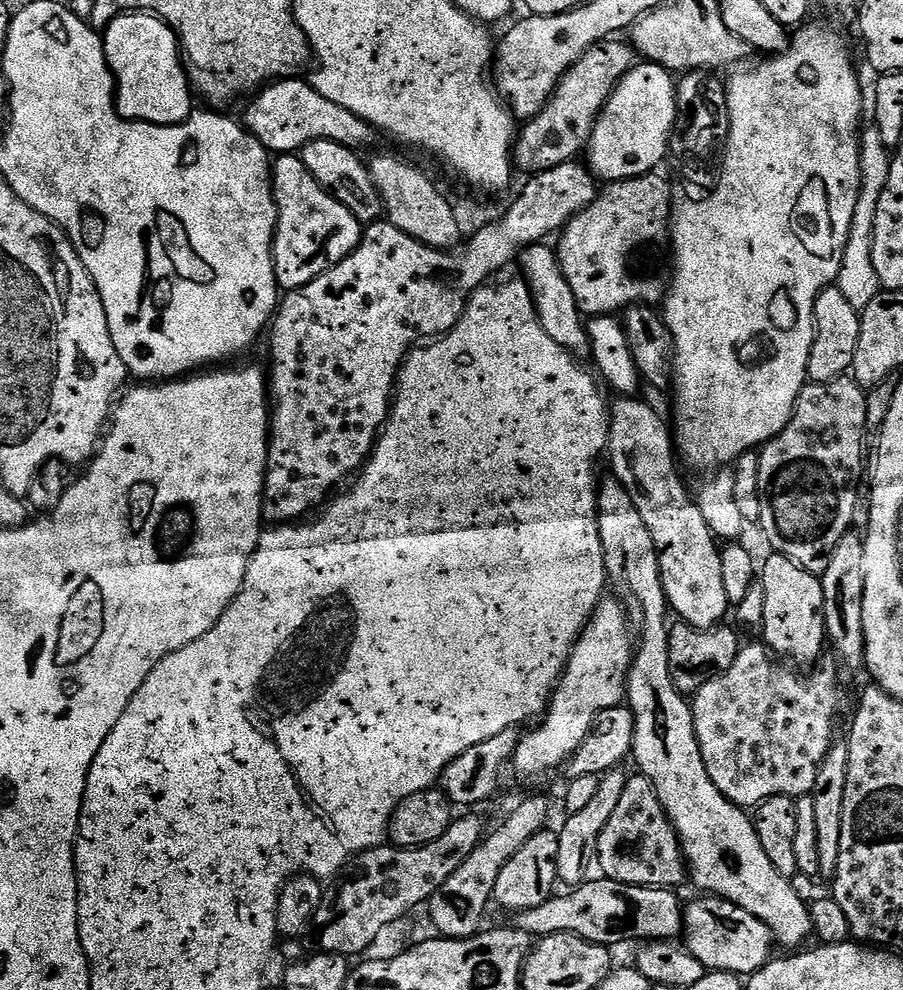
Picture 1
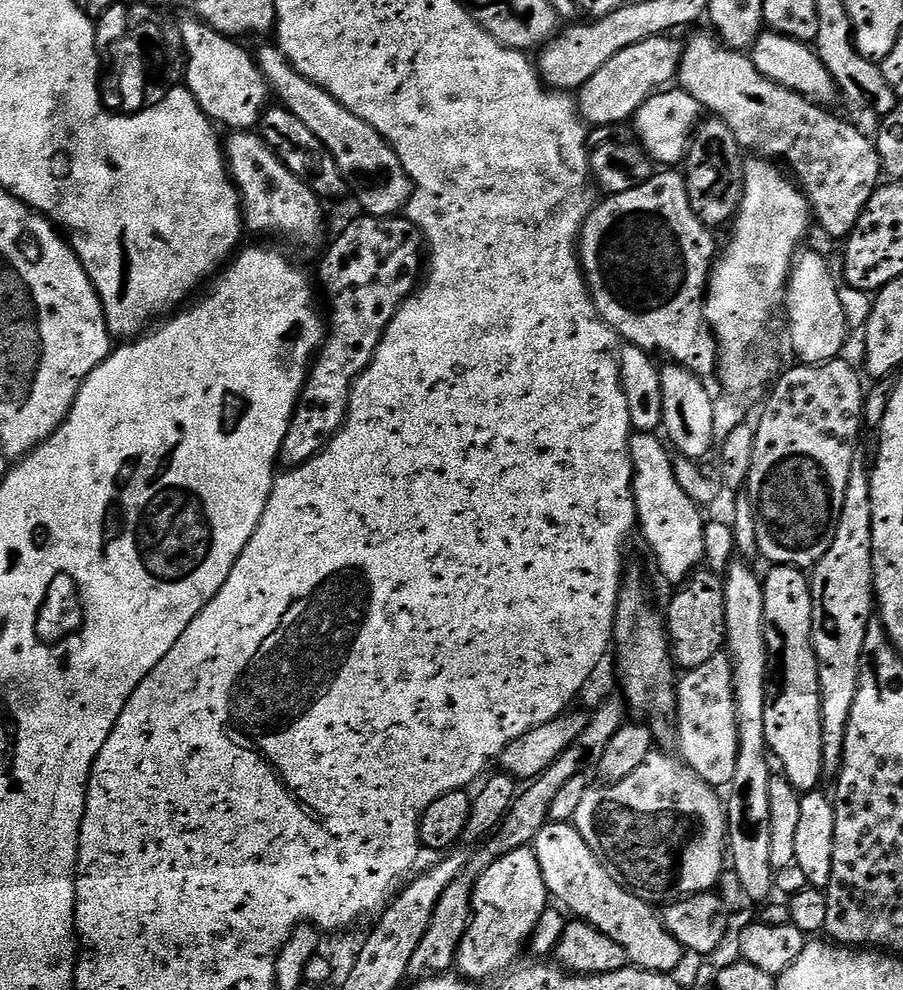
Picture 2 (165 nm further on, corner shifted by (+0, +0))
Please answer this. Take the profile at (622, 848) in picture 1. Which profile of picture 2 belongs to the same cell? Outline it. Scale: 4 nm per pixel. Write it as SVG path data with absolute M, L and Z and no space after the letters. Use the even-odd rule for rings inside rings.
M653 750L646 758L646 762L642 762L642 766L638 766L638 770L634 770L634 774L629 774L628 777L609 783L607 786L600 786L604 788L590 786L582 798L582 803L578 806L574 821L578 834L582 834L586 846L590 846L590 850L594 850L594 854L602 862L602 866L610 874L610 878L614 878L626 891L647 900L653 906L663 906L672 903L673 900L683 900L685 896L696 896L699 892L713 891L717 887L715 884L719 882L724 868L726 872L728 817L725 805L716 797L719 796L717 789L707 784L702 778L698 778L698 774L694 774L694 770L677 759L675 755L672 755L673 757L668 755L672 754L664 750Z

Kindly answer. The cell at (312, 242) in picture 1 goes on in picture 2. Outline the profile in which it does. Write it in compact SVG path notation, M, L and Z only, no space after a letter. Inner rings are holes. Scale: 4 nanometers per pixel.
M236 130L229 136L232 137L226 140L228 171L240 192L247 231L285 236L296 244L318 243L324 236L325 205L321 197L302 178L290 174L288 167L276 157L276 151L255 131Z

